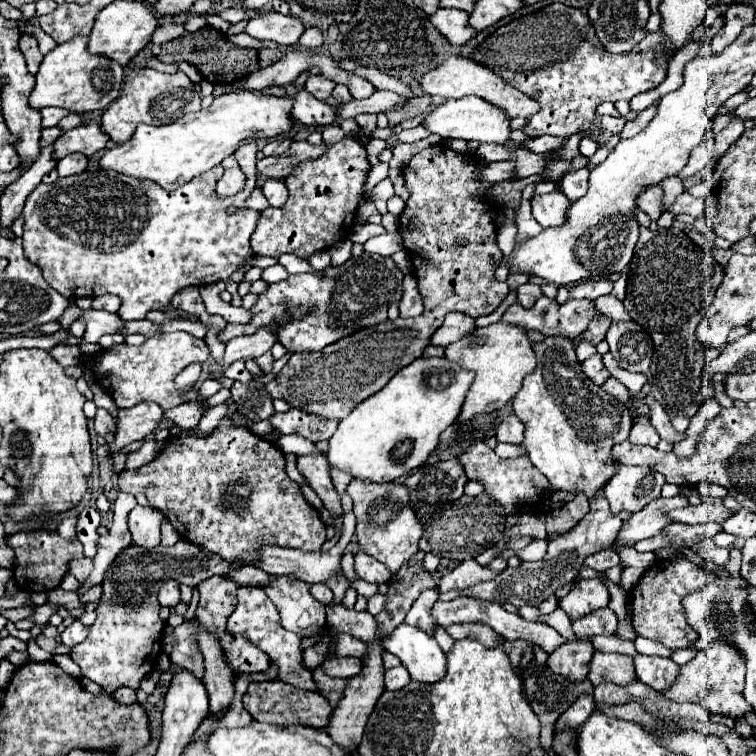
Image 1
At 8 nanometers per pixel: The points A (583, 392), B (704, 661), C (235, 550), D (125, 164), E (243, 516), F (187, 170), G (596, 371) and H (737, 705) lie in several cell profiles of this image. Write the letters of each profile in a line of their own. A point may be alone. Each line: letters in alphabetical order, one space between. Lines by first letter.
A
B H
C E
D F
G

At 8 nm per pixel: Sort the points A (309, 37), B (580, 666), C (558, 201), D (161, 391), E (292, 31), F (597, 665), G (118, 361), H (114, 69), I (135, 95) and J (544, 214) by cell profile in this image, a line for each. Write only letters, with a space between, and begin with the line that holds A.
A
B
C J
D G
E
F
H
I

